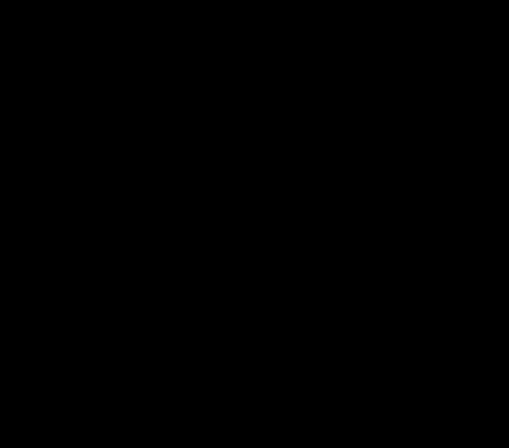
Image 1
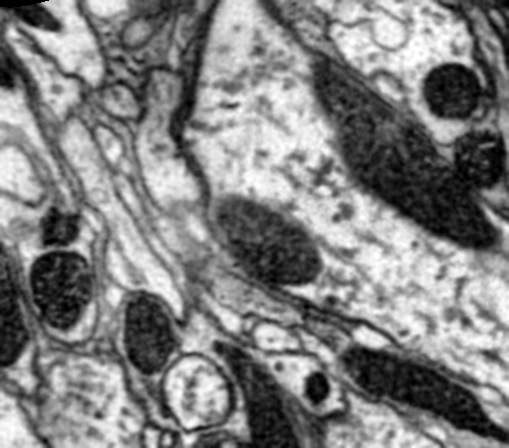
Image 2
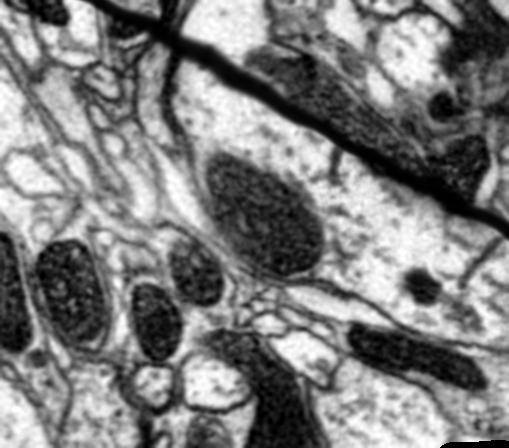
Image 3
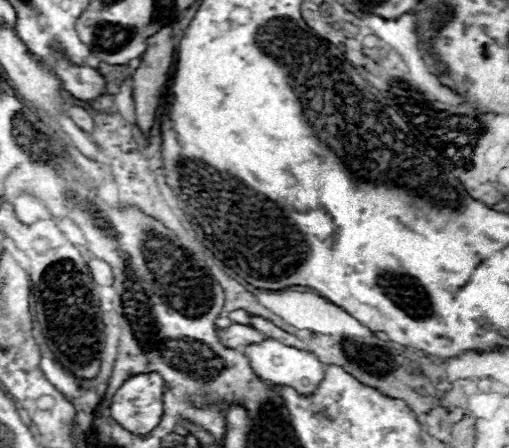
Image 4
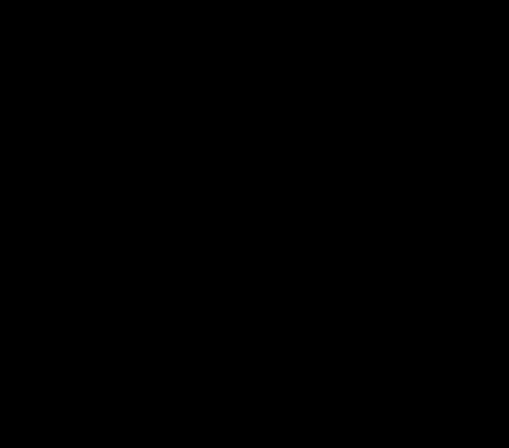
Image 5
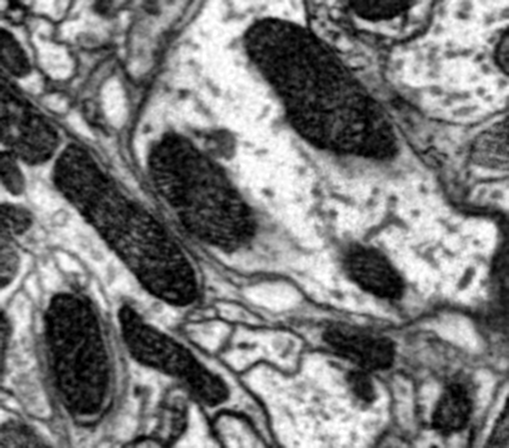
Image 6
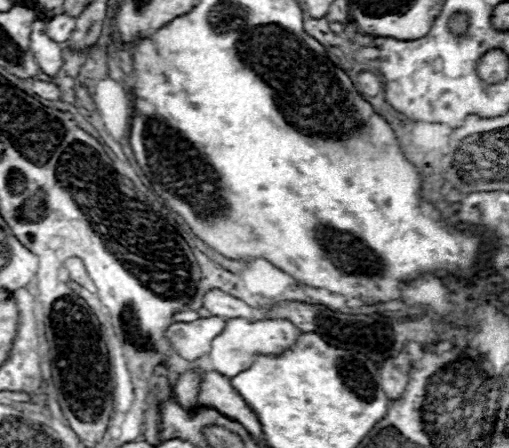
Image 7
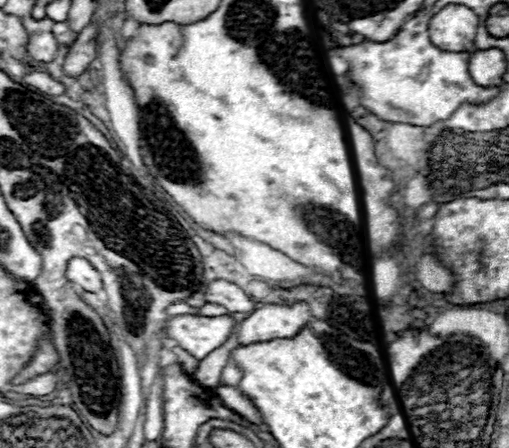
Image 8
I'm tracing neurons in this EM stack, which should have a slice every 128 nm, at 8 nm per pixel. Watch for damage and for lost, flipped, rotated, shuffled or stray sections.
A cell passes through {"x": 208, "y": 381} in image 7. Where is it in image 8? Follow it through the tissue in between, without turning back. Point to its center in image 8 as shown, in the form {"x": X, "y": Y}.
{"x": 232, "y": 398}

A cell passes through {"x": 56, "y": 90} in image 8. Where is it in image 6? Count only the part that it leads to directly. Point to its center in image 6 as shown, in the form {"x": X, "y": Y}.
{"x": 56, "y": 101}

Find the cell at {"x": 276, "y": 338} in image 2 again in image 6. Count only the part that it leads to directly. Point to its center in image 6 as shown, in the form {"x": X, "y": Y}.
{"x": 210, "y": 337}

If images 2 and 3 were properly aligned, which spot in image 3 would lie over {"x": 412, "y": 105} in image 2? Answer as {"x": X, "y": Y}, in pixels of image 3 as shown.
{"x": 405, "y": 123}

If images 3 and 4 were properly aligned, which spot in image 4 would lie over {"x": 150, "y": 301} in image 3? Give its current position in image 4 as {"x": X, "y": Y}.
{"x": 140, "y": 307}

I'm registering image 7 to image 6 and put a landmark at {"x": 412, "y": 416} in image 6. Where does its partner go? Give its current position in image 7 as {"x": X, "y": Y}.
{"x": 412, "y": 414}

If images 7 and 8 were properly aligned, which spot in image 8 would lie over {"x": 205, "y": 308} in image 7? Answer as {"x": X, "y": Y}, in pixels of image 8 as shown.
{"x": 221, "y": 305}

